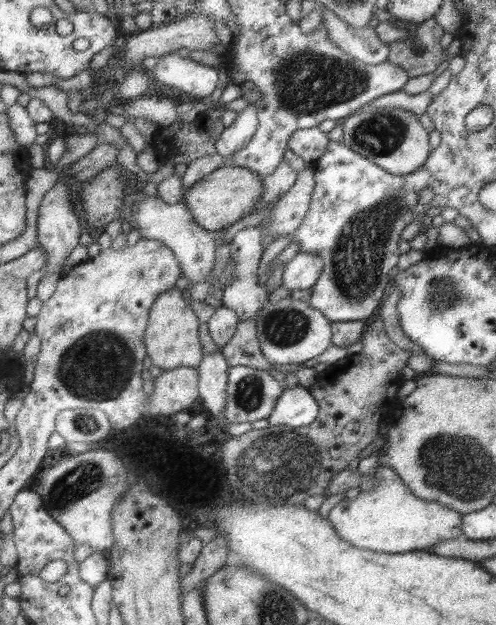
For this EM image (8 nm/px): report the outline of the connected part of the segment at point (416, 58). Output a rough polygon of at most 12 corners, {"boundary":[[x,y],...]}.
{"boundary":[[434,17],[405,40],[389,42],[387,60],[409,77],[429,74],[444,58]]}

